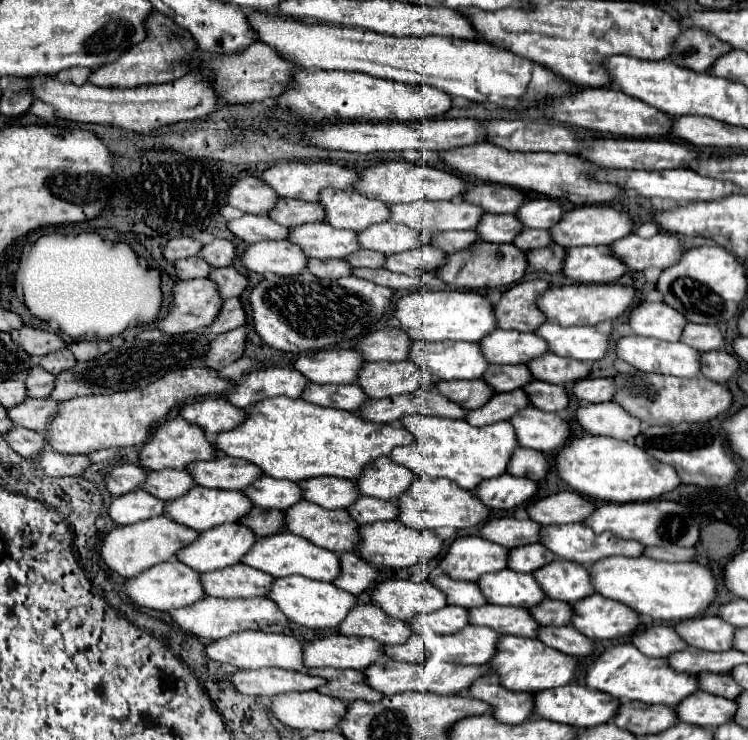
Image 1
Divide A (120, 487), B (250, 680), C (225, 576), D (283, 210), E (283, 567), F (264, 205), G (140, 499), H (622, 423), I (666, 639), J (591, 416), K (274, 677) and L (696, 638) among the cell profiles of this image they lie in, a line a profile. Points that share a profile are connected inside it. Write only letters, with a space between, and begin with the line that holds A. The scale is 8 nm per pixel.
A
B K
C
D
E
F
G
H J
I
L

